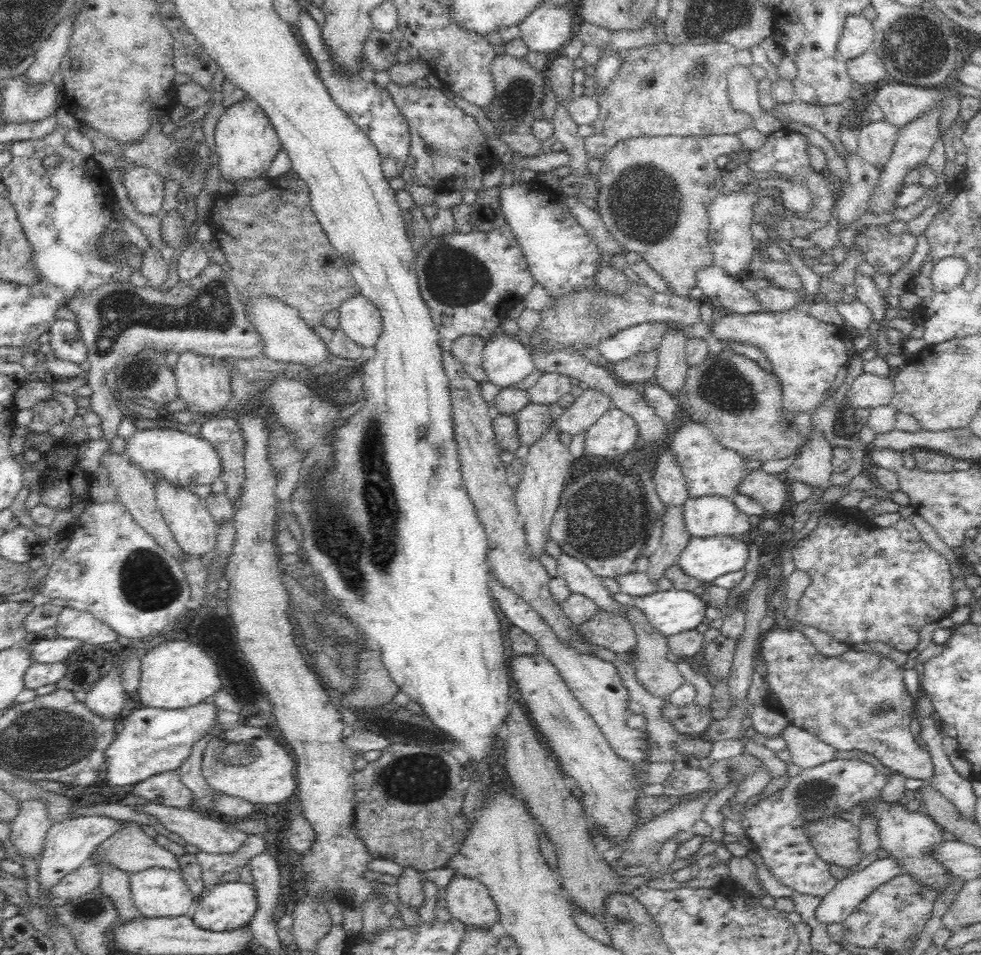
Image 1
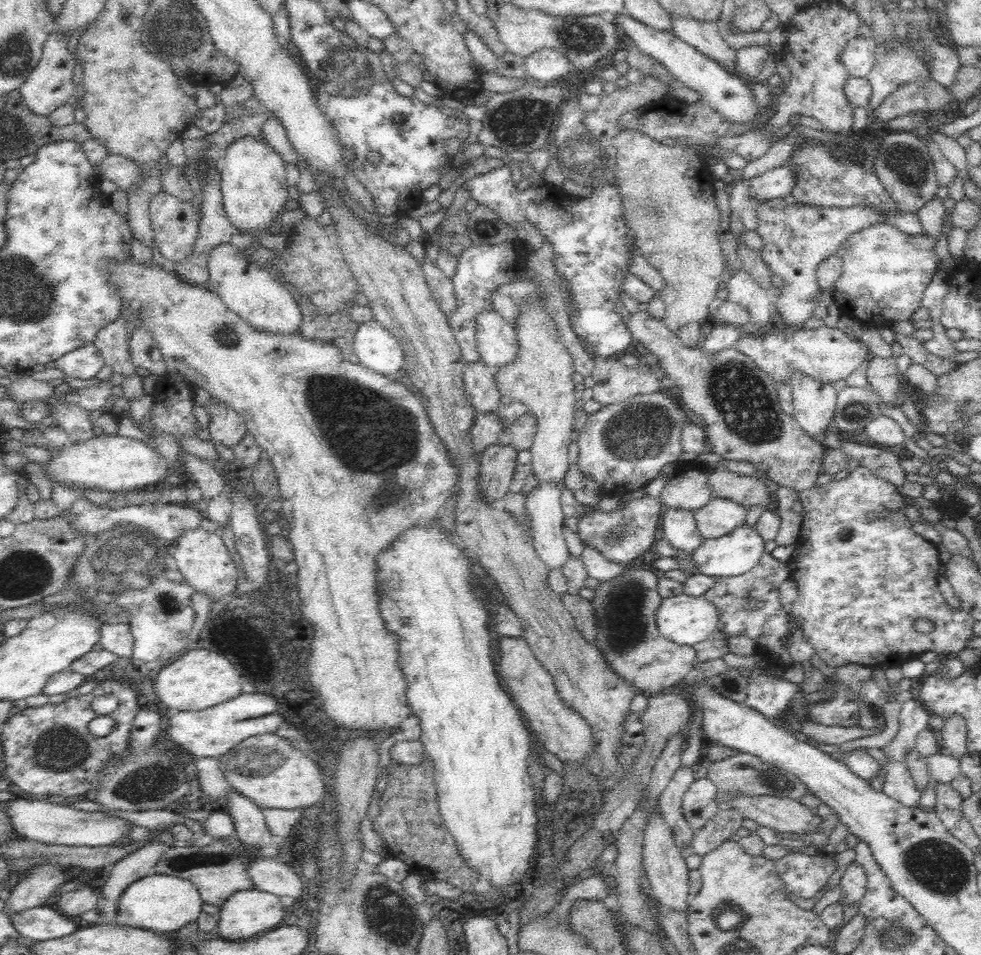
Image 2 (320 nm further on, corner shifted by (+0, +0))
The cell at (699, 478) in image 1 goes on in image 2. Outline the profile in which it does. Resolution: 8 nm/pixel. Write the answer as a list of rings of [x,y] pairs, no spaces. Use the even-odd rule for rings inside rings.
[[[694,461],[676,473],[663,487],[658,502],[663,508],[693,513],[712,500],[708,489],[708,471],[703,471]]]

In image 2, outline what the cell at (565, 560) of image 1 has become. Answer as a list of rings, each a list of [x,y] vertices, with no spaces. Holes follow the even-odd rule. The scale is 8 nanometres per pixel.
[[[558,480],[558,482],[540,482],[532,490],[525,493],[524,508],[530,517],[533,545],[538,556],[549,567],[549,570],[561,567],[568,558],[568,546],[562,533],[562,521],[565,517],[561,509],[563,488],[562,480]]]

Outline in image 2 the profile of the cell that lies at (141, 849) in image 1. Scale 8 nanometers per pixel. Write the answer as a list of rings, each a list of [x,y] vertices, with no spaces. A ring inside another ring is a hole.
[[[236,836],[213,840],[208,846],[180,844],[165,852],[162,860],[157,862],[156,870],[158,874],[174,875],[193,882],[204,904],[222,909],[234,893],[255,889],[255,884],[248,874],[248,867],[256,859],[274,858],[263,855],[262,849],[261,846],[244,844]]]

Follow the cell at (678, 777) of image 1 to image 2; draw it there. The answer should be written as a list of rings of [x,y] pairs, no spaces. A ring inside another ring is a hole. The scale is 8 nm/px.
[[[708,778],[695,780],[686,791],[682,801],[683,815],[692,831],[698,832],[721,810],[717,801],[717,786]]]

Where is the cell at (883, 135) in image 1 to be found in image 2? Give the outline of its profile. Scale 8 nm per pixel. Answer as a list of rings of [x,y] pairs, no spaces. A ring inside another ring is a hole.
[[[892,133],[880,141],[880,150],[874,161],[874,174],[881,181],[886,193],[902,211],[918,214],[928,202],[937,196],[939,185],[936,168],[930,150],[921,135],[915,133]]]

